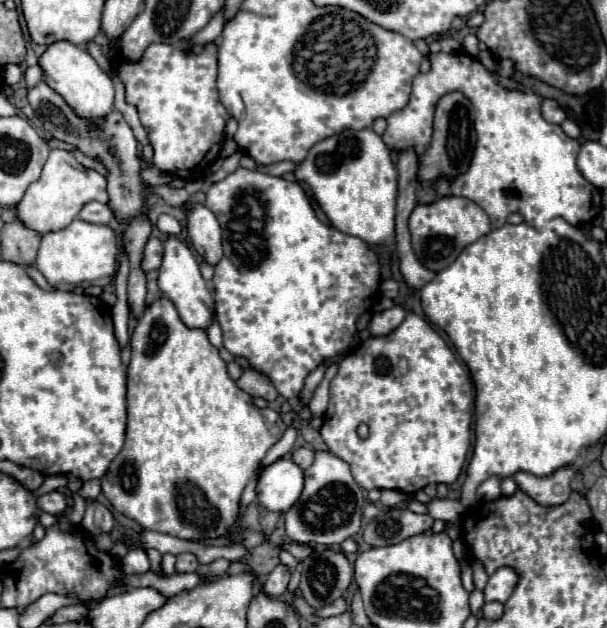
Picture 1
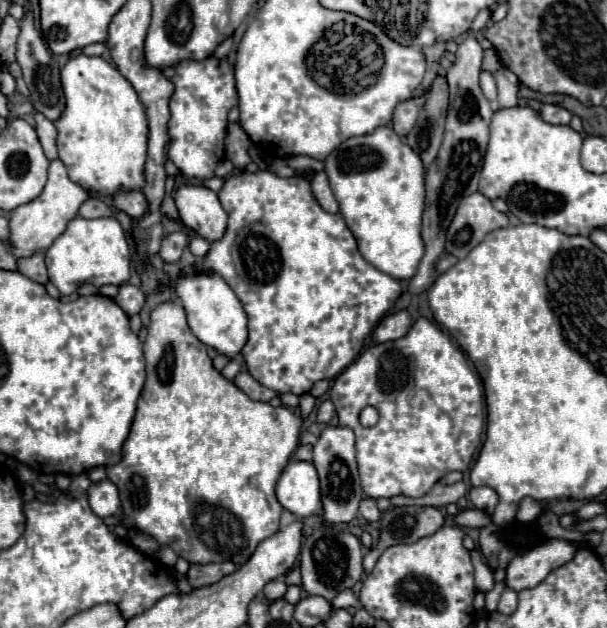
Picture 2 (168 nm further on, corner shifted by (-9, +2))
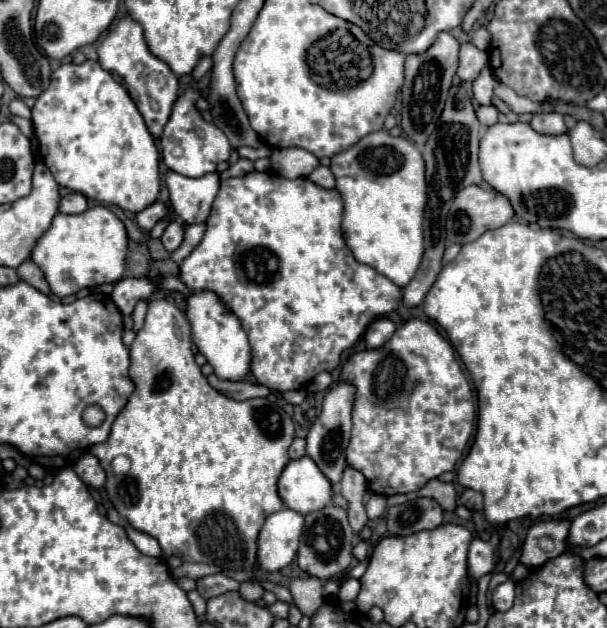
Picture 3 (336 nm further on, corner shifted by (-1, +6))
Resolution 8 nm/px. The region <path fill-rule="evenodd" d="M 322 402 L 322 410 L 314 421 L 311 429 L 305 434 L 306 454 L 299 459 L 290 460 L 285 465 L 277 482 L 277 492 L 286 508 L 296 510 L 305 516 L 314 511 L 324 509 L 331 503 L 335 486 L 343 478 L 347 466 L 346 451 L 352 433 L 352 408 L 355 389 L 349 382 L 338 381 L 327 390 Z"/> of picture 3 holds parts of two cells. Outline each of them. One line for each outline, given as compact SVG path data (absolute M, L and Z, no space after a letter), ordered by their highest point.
M338 381L327 390L327 395L322 402L322 410L314 421L311 421L311 429L305 434L306 454L311 457L319 470L329 478L331 486L335 487L343 478L343 472L347 466L346 451L352 433L352 408L355 398L355 389L349 382Z
M305 454L287 462L279 476L277 492L286 508L305 516L330 504L335 487Z

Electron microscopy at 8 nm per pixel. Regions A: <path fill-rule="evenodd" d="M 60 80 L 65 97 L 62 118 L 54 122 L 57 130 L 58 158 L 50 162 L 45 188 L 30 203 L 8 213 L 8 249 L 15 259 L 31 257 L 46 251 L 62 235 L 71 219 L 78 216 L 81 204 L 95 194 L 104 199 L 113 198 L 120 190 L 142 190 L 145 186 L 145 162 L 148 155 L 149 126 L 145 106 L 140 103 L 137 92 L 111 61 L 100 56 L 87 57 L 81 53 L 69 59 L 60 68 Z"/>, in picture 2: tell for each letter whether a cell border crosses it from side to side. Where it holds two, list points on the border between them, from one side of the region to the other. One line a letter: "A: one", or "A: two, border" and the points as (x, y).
A: two, border (58, 157), (64, 165), (67, 175), (91, 194)

